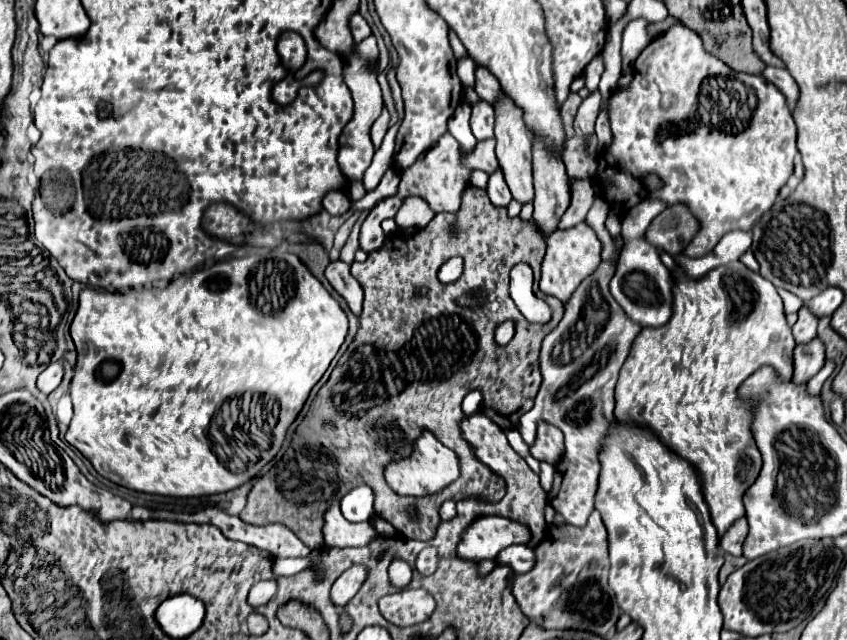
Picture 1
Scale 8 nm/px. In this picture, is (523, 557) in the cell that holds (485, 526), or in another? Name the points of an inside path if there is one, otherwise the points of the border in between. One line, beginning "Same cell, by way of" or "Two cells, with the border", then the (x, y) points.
Two cells, with the border (497, 566), (495, 558), (496, 555), (502, 549), (505, 549), (510, 545), (529, 545)

